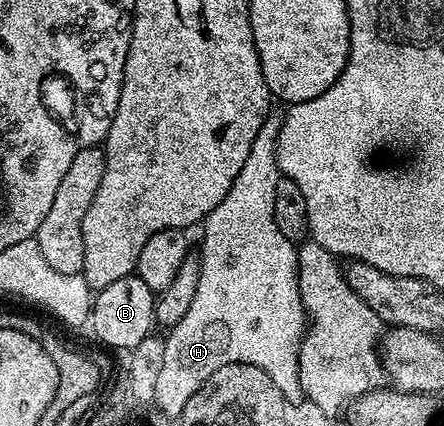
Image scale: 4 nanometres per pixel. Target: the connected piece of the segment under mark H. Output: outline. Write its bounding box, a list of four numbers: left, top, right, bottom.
[158,113,309,410]

